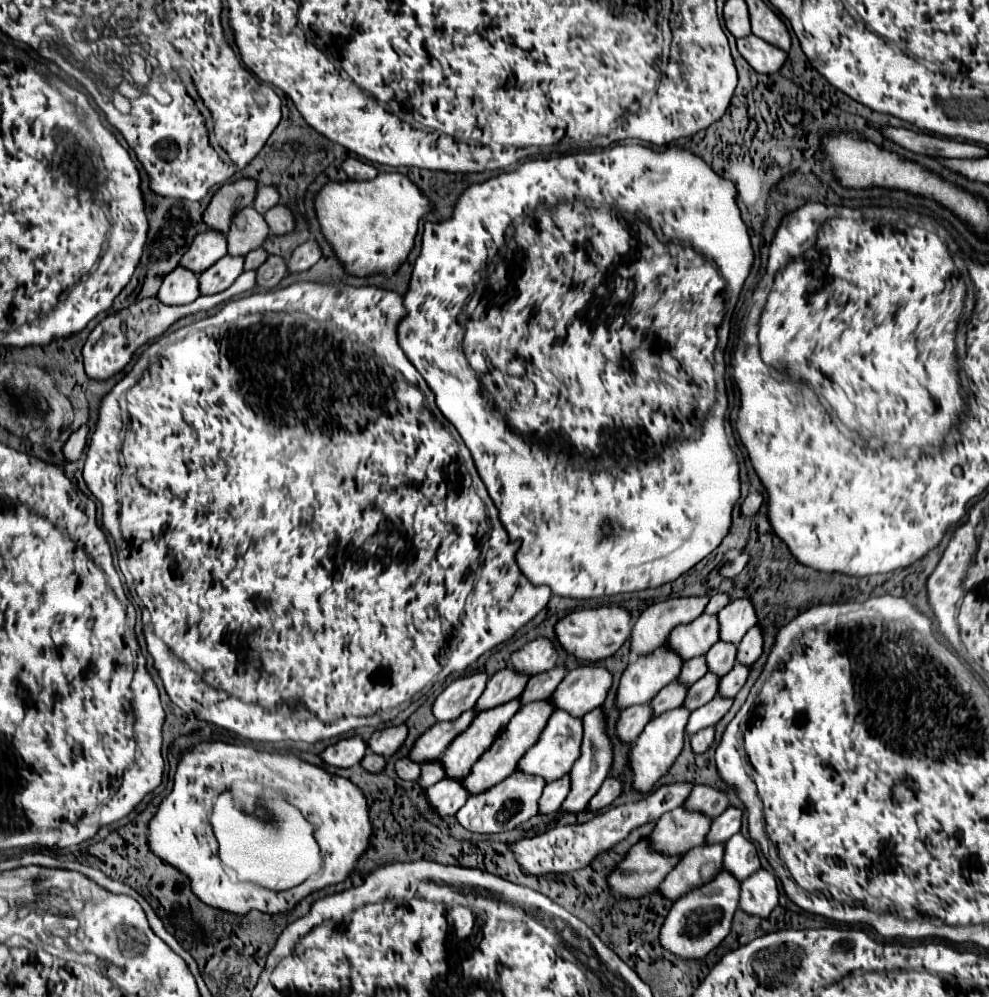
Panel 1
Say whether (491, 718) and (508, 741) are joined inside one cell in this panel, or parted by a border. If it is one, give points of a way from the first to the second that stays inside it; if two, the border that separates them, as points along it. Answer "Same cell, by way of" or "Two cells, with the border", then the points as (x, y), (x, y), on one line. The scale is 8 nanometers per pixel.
Two cells, with the border (462, 780), (469, 776), (472, 767), (480, 760), (480, 757), (506, 730), (510, 719), (518, 712), (522, 705)

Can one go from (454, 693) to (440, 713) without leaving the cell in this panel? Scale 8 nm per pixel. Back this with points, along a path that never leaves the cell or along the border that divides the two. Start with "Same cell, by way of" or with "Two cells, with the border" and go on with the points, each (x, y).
Same cell, by way of (441, 700)

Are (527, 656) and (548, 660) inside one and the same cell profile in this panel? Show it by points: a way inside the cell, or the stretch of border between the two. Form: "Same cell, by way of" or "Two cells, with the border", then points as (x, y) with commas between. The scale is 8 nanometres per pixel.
Same cell, by way of (531, 663)

